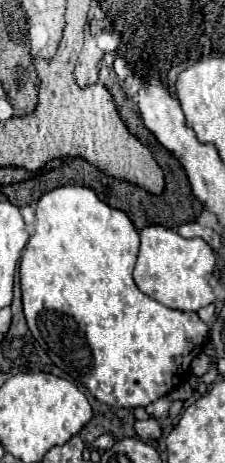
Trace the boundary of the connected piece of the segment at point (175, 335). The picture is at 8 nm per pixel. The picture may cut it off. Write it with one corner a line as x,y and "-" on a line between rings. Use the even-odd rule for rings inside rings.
68,185
68,187
56,187
48,193
44,193
38,199
38,207
36,207
36,221
34,221
34,233
30,235
22,255
20,255
20,289
22,289
22,305
24,305
24,315
26,315
26,323
30,333
34,335
34,339
40,343
40,347
48,353
48,357
52,359
52,363
56,367
60,367
62,371
66,371
74,381
80,381
98,401
108,403
112,407
128,407
128,409
136,409
136,407
146,407
152,401
168,395
172,389
176,389
182,379
186,381
188,373
190,373
190,365
192,361
202,353
206,337
208,337
208,325
200,321
200,317
196,313
186,313
186,311
174,311
154,299
150,299
148,295
140,293
138,287
132,281
132,269
136,263
136,255
138,255
138,247
140,247
140,239
138,239
138,231
134,229
132,221
128,219
128,215
120,209
112,209
106,203
102,203
96,193
90,187
80,187
80,185

